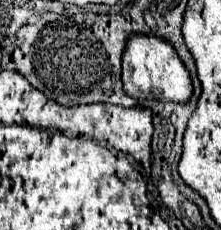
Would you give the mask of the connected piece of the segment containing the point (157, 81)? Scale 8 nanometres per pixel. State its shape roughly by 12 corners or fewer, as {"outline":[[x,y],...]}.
{"outline":[[130,34],[122,82],[132,98],[188,102],[188,68],[160,36]]}

